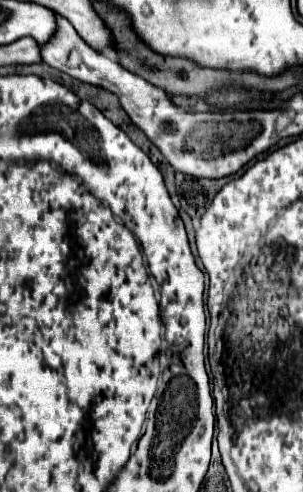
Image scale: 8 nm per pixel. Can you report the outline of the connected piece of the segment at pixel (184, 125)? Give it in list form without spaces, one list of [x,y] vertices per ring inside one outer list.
[[[56,17],[56,33],[54,37],[40,45],[42,61],[50,67],[68,73],[70,77],[100,85],[114,95],[118,95],[120,105],[132,119],[136,127],[144,131],[144,135],[160,149],[166,161],[180,173],[192,177],[206,177],[206,179],[220,179],[226,175],[236,173],[256,155],[268,151],[276,139],[272,139],[272,127],[276,123],[276,109],[256,109],[256,111],[204,111],[204,113],[190,113],[178,107],[164,89],[154,87],[152,83],[144,81],[142,77],[126,71],[114,57],[106,57],[92,49],[64,19]]]

